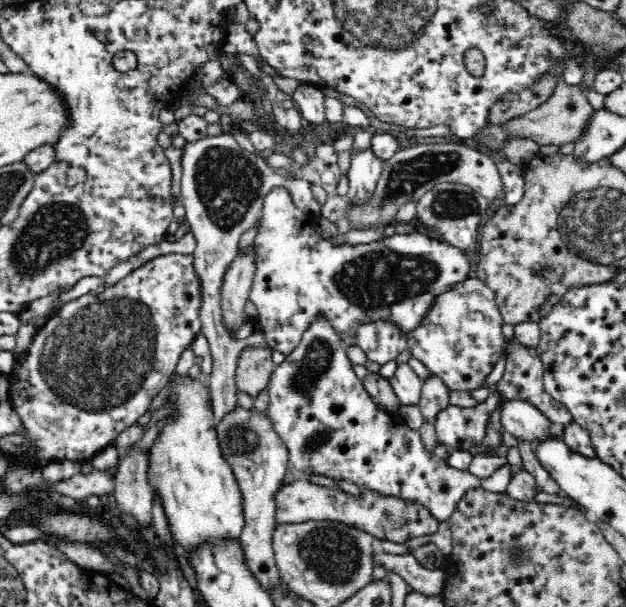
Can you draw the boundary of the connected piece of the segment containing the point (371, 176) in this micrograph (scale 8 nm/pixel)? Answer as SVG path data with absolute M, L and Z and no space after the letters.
M372 146L364 151L352 151L351 154L352 165L348 171L348 194L352 199L366 199L370 197L370 193L374 191L380 179L385 161L376 156Z

